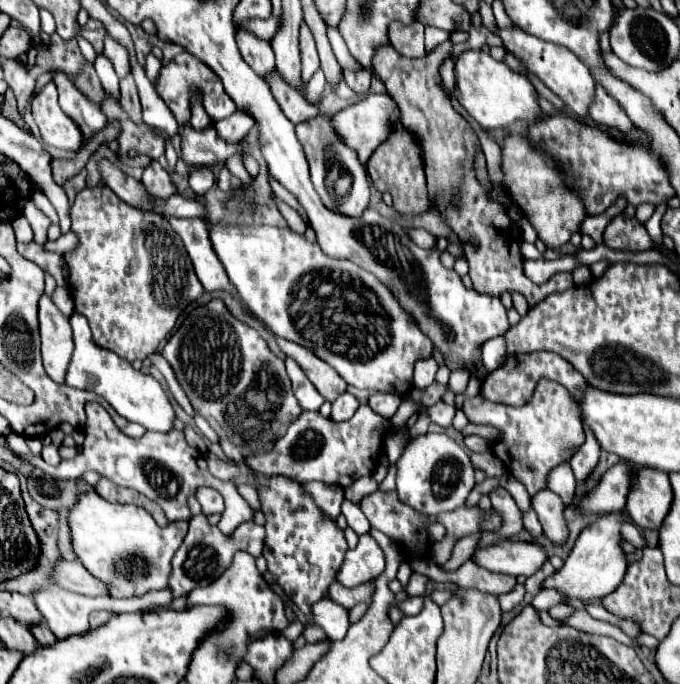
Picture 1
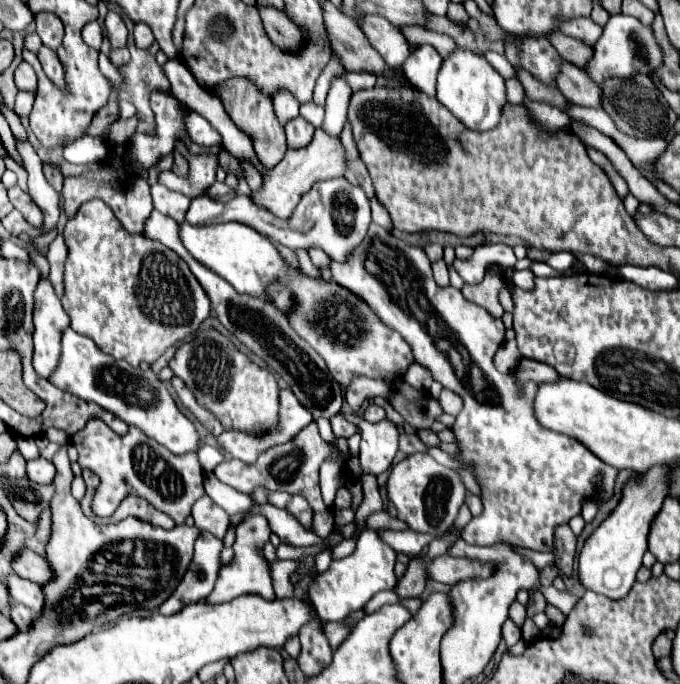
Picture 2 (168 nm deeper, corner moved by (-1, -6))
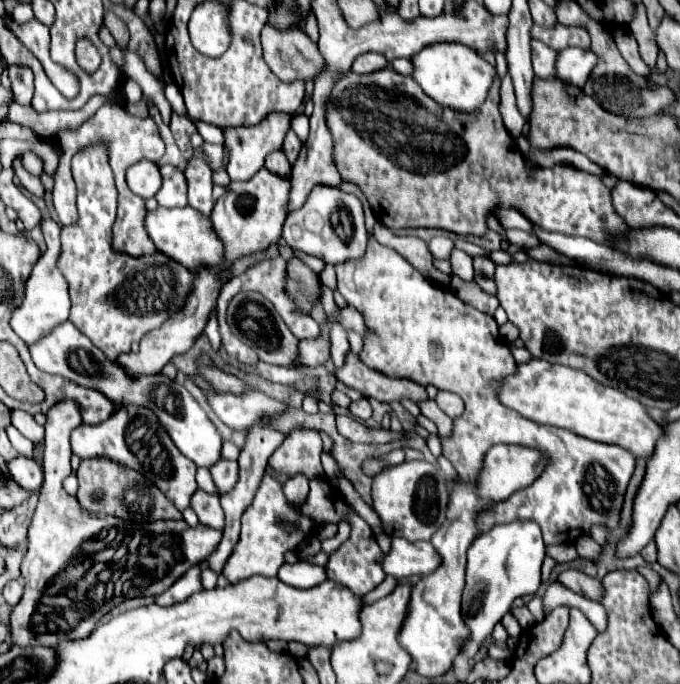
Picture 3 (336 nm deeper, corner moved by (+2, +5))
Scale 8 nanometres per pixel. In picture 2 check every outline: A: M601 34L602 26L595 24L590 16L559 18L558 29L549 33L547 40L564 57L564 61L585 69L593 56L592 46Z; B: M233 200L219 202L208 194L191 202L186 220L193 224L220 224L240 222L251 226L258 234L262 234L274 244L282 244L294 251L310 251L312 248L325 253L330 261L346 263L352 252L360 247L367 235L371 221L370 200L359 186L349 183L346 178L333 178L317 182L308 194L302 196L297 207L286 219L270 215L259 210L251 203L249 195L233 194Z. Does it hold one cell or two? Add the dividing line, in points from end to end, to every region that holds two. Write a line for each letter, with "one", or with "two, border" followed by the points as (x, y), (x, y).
A: two, border (557, 30), (577, 37), (591, 47)
B: one

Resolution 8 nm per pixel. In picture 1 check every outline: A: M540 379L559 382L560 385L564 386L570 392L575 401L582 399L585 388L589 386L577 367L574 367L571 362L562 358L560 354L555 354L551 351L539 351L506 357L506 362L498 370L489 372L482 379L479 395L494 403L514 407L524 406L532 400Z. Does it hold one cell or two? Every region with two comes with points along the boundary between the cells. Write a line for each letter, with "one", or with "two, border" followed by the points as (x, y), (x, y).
A: one

